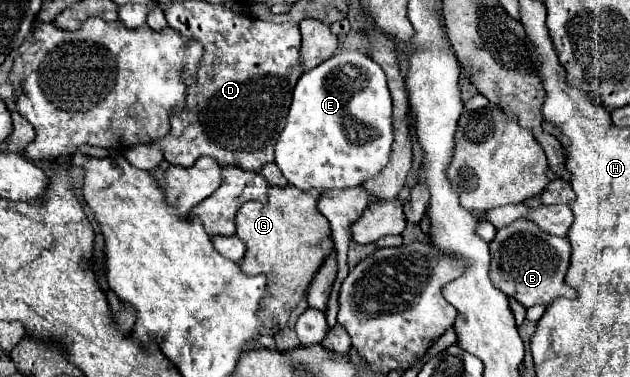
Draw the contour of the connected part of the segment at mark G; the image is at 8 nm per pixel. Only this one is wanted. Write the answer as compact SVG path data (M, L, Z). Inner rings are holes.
M270 185L268 203L248 201L236 213L236 235L246 243L246 255L240 263L240 269L248 275L268 275L266 317L262 317L262 321L266 321L266 335L274 335L286 327L288 315L300 303L326 257L334 251L328 221L316 209L318 199L318 189L298 191L294 185Z

